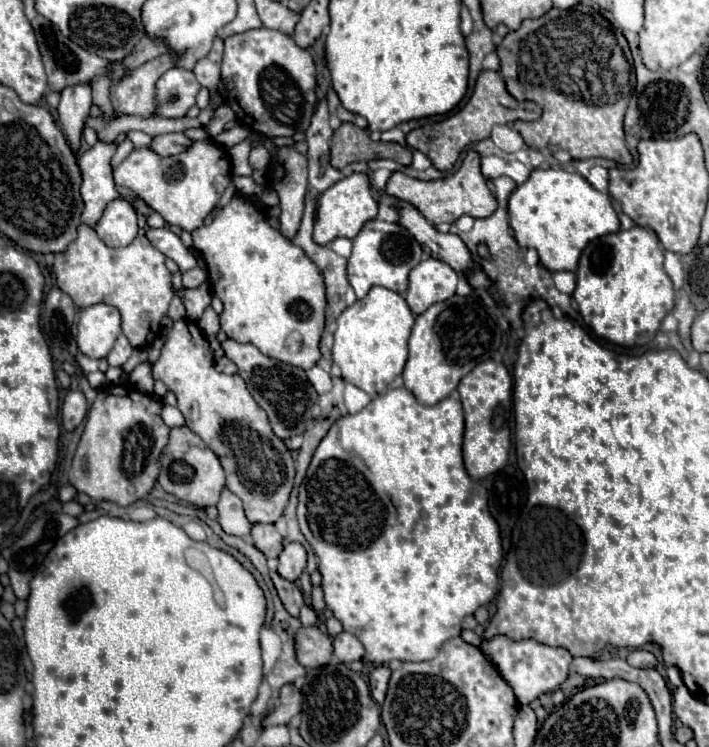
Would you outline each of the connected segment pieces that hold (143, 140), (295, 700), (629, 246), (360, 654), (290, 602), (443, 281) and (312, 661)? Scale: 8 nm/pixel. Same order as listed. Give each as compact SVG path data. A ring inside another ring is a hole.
M130 131L127 133L127 138L132 141L136 149L148 146L153 139L153 137L142 131Z
M286 684L280 690L278 706L274 708L272 714L264 718L264 728L274 726L274 724L288 724L294 716L298 716L302 710L302 692L294 684Z
M640 226L606 234L584 248L572 298L576 300L584 322L596 336L626 348L652 342L664 316L674 308L674 286L664 272L662 262L664 252L658 236Z
M342 632L334 638L334 656L338 656L342 662L354 662L364 658L364 646L360 640L348 632Z
M270 572L270 578L272 578L274 586L276 586L276 592L278 592L284 608L286 608L292 616L298 616L298 614L300 614L300 608L304 606L304 598L302 598L300 588L298 588L294 582L284 580L278 572Z
M426 258L410 272L406 302L414 314L422 314L432 304L452 298L456 284L458 274L448 264L436 258Z
M300 628L296 634L296 658L306 668L320 668L332 658L332 640L320 628Z

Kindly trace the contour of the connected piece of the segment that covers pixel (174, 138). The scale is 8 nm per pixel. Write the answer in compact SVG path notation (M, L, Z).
M164 134L164 136L154 138L150 148L160 156L174 156L188 150L190 144L192 140L186 134Z

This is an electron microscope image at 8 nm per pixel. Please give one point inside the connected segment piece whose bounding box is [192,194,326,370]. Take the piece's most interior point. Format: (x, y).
(274, 296)

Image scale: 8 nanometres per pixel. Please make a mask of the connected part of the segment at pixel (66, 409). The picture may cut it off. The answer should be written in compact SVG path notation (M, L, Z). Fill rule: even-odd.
M70 390L66 394L66 400L62 404L62 422L64 422L64 428L68 432L72 432L86 416L88 412L88 402L86 402L86 396L78 390Z

